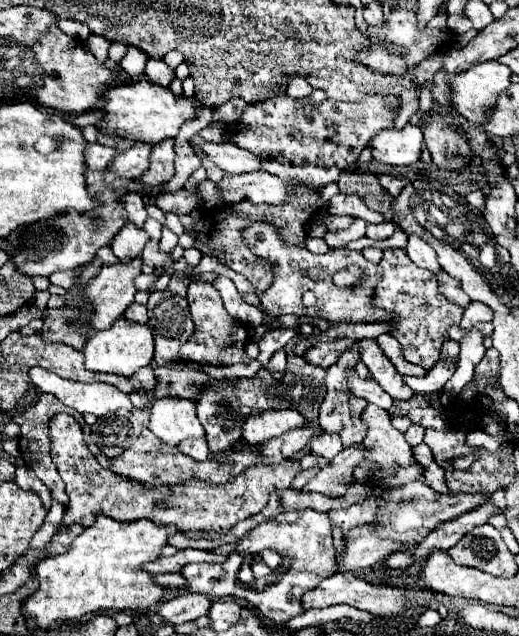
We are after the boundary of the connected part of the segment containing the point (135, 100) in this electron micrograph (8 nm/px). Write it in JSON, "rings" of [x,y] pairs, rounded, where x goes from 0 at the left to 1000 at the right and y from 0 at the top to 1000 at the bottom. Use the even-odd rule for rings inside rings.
{"rings":[[[270,126],[258,132],[224,135],[200,145],[197,151],[197,189],[185,195],[185,201],[200,211],[224,211],[235,217],[250,217],[262,223],[281,226],[304,226],[320,217],[335,217],[351,198],[351,192],[374,186],[374,170],[389,167],[374,154],[347,154],[339,157],[331,151],[328,138],[312,138],[304,132],[293,132],[285,126]]]}

